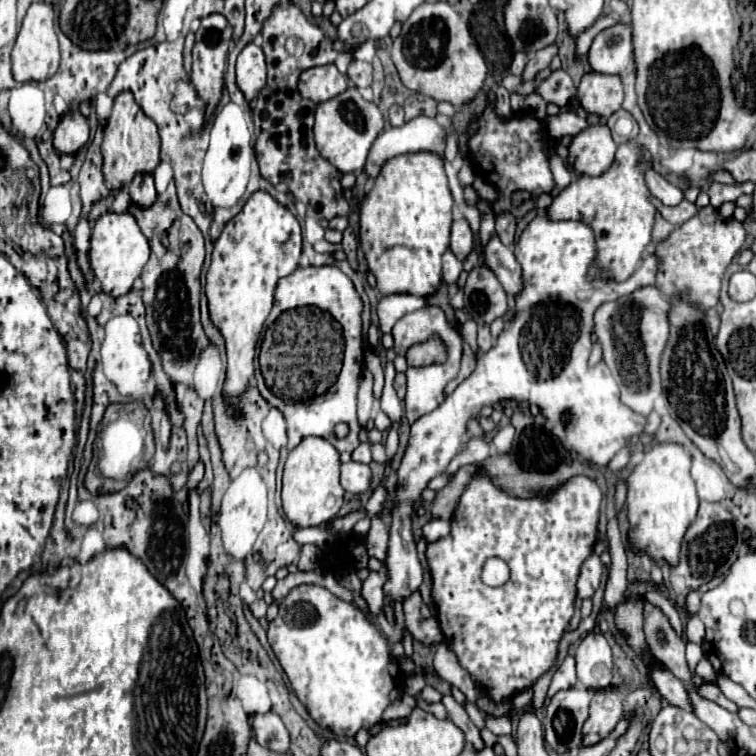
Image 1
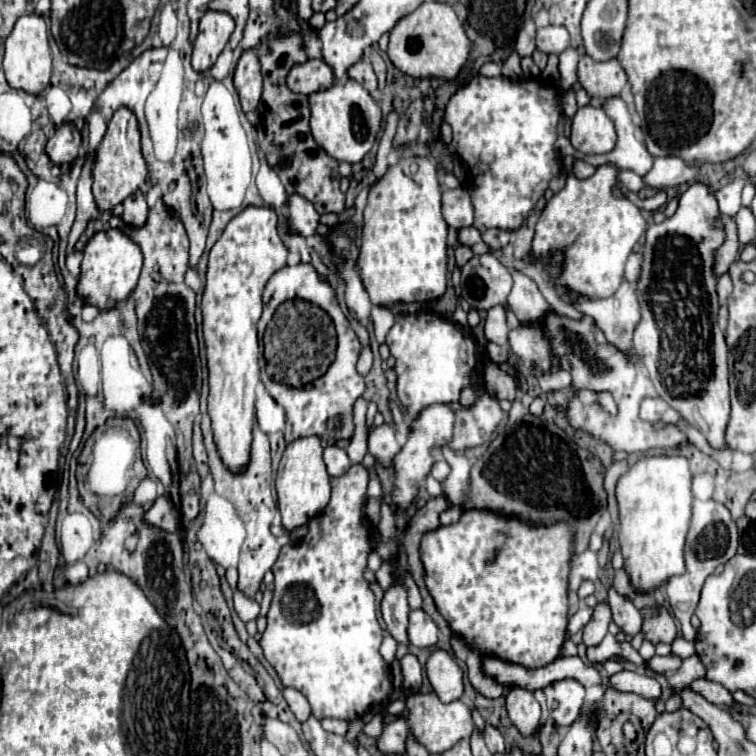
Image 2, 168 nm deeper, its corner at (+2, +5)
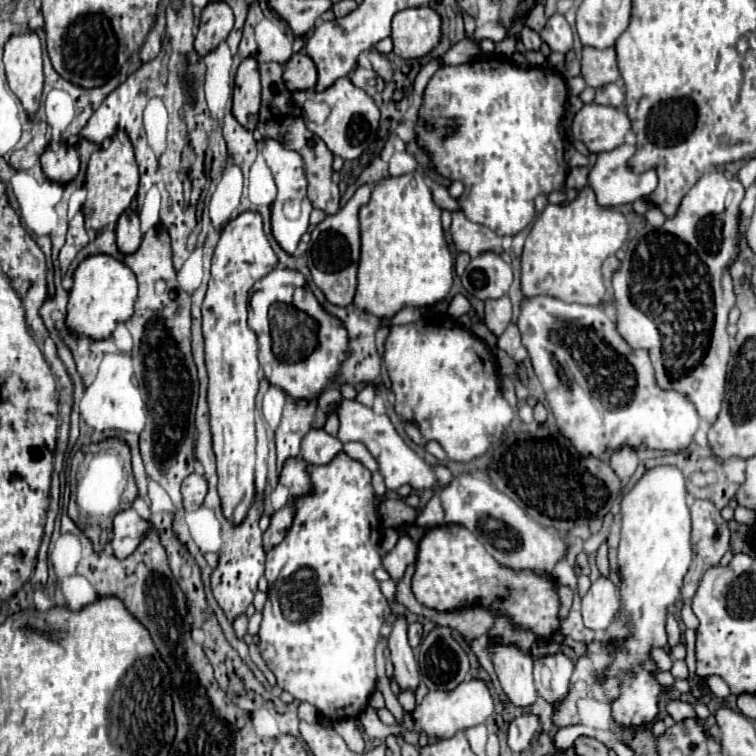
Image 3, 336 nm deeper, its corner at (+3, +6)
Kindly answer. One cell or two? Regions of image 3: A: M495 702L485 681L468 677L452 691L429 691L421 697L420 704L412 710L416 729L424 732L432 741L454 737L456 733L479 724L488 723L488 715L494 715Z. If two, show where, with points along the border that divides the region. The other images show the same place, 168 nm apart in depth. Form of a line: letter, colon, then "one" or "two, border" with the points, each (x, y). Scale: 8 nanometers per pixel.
A: one

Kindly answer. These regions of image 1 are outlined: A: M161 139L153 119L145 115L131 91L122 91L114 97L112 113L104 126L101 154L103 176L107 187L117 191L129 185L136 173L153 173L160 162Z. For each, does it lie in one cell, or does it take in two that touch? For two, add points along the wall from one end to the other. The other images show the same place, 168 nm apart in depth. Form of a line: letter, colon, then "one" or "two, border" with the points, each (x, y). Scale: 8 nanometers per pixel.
A: one

